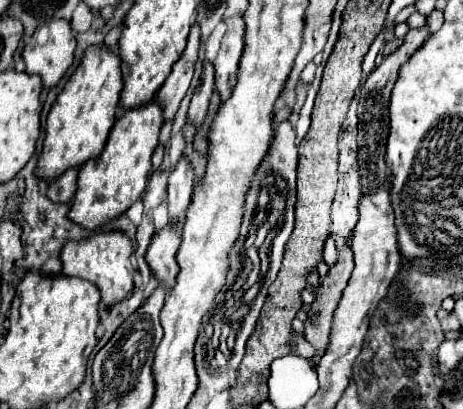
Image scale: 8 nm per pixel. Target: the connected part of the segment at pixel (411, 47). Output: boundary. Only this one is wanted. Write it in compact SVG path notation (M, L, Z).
M426 26L420 30L410 30L402 42L402 46L398 50L394 50L392 54L388 54L380 66L376 66L376 70L366 78L364 86L362 86L362 96L358 102L358 164L360 164L360 172L362 172L362 180L360 180L360 188L362 192L372 192L374 188L382 186L386 180L386 164L384 164L384 154L386 154L386 138L388 138L388 100L390 100L390 90L398 78L398 70L400 66L424 44L424 40L428 38Z

